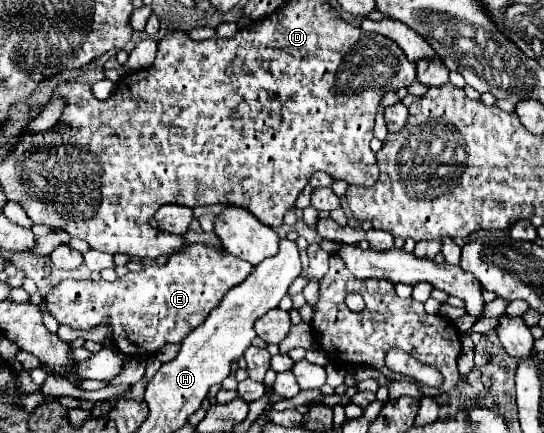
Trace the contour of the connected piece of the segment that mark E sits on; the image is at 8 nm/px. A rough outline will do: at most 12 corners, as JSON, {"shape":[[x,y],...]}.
{"shape":[[192,243],[114,283],[64,279],[44,303],[108,325],[124,355],[182,343],[252,271]]}

